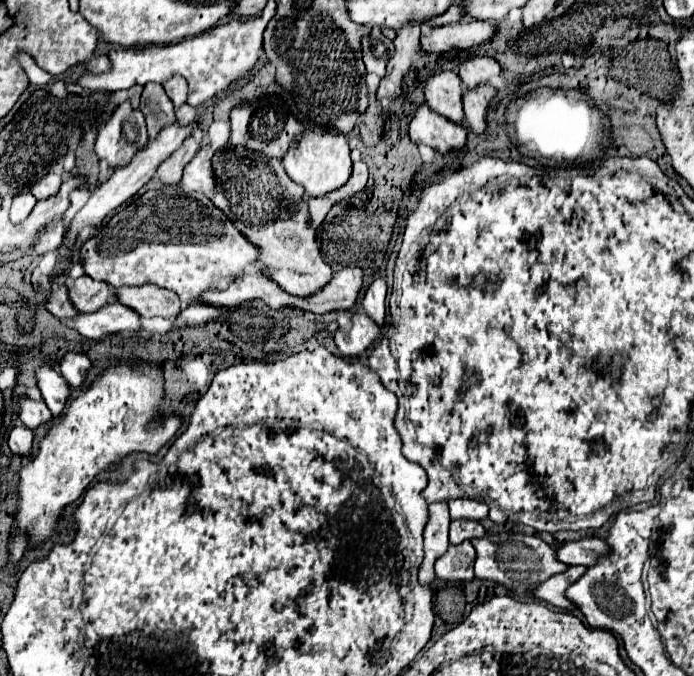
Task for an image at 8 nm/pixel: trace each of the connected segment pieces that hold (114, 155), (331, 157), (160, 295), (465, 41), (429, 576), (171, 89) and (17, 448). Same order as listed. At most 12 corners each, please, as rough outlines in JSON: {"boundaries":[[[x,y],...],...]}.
{"boundaries":[[[119,104],[99,128],[95,152],[125,166],[147,144],[145,116]],[[305,130],[283,166],[307,196],[351,176],[343,134]],[[155,284],[123,286],[115,298],[141,318],[177,316],[175,292]],[[461,20],[421,34],[423,52],[467,50],[491,40],[495,24]],[[447,502],[429,504],[419,582],[433,582],[435,558],[449,546]],[[181,76],[163,82],[175,108],[185,104],[187,82]],[[19,424],[9,432],[13,454],[29,456],[33,432]]]}

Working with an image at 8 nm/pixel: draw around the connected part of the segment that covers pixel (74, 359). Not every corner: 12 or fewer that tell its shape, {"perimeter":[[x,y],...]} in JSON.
{"perimeter":[[79,352],[59,360],[61,376],[73,388],[85,382],[91,360]]}

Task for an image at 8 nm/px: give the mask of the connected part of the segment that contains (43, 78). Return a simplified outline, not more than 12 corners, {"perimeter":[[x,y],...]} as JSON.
{"perimeter":[[19,56],[27,70],[29,82],[35,88],[51,80],[47,72],[31,62],[27,56]]}

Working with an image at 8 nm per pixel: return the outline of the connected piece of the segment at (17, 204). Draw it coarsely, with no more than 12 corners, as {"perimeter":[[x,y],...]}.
{"perimeter":[[19,192],[9,208],[13,224],[29,216],[37,200],[29,192]]}

